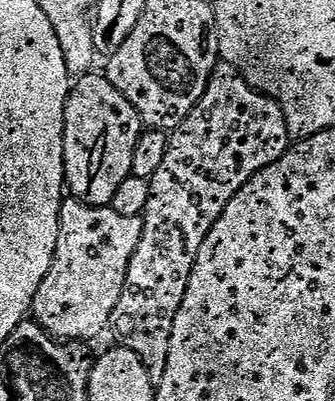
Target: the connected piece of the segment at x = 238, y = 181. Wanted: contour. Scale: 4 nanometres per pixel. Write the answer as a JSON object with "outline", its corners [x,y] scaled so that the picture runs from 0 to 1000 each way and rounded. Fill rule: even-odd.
{"outline":[[[687,167],[645,170],[576,277],[564,277],[558,294],[525,322],[507,324],[501,342],[510,344],[487,372],[487,394],[463,434],[445,441],[442,496],[421,534],[421,596],[379,658],[355,753],[337,766],[325,803],[328,828],[343,828],[355,848],[346,853],[406,880],[463,935],[484,933],[499,903],[510,808],[546,753],[582,638],[594,633],[621,576],[642,564],[690,494],[719,479],[764,431],[854,387],[863,369],[845,269]]]}

